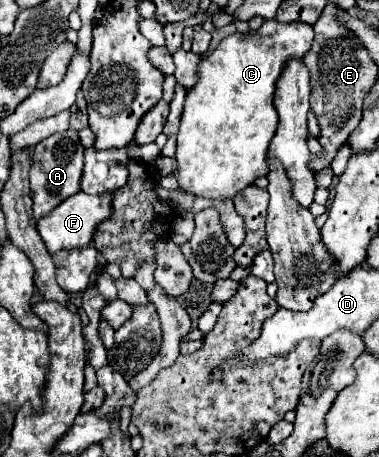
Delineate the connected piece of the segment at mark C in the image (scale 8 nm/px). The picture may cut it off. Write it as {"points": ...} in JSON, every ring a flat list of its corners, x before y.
{"points":[[275,18,265,20,263,26,247,36,229,34,219,46,199,64,197,80,187,90,185,108,181,114,181,126,177,134,177,178,185,192,205,198,233,198,239,190,253,184,259,176,267,176,267,148,277,128,277,112,273,106,275,84,293,58,303,58,311,48,313,28,301,22,279,22]]}

